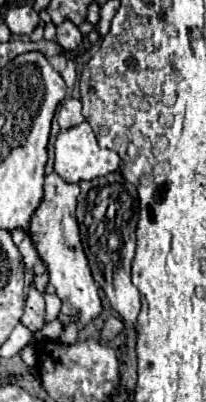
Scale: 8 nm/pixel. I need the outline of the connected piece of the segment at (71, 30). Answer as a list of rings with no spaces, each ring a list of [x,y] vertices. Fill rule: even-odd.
[[[65,20],[65,24],[57,26],[57,42],[63,50],[77,50],[83,42],[83,36],[75,24],[69,24],[69,20]]]

